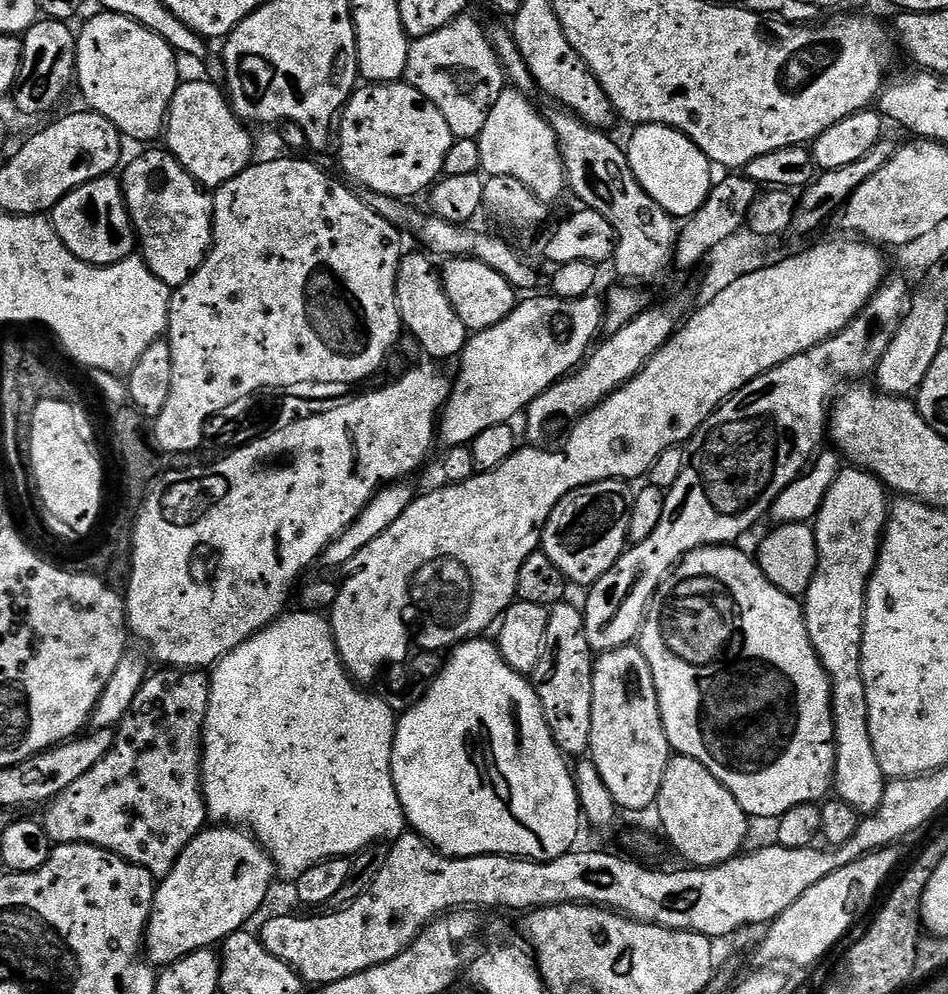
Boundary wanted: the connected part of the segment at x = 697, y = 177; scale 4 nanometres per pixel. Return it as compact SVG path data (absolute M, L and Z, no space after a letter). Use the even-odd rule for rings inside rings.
M641 124L633 127L631 131L632 137L629 138L628 144L626 143L626 151L630 170L634 172L634 178L638 178L642 190L646 190L646 194L650 194L650 198L654 198L654 202L658 202L658 206L662 206L662 210L666 210L673 218L693 216L706 202L712 189L714 183L712 161L706 154L702 154L702 150L698 150L694 141L686 138L686 134L668 128L664 124Z

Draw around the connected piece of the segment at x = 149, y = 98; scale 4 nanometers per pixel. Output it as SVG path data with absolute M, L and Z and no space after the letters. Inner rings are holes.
M103 10L97 11L97 16L92 16L84 25L81 26L80 32L78 28L78 35L76 36L76 71L74 73L75 83L80 84L80 92L84 95L84 100L91 111L96 112L102 118L106 118L116 129L121 137L127 138L129 136L132 140L152 140L161 135L166 123L168 115L168 104L174 98L174 94L179 90L182 77L180 77L180 64L178 61L178 53L170 47L162 38L158 38L158 34L154 34L154 30L146 30L146 26L142 26L138 22L134 22L130 18L126 18L122 14L114 14L113 12L106 12Z

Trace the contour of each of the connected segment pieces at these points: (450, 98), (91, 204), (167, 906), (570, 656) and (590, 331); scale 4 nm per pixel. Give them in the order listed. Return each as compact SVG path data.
M457 18L445 28L417 36L409 43L404 80L442 110L442 118L446 118L455 139L476 140L488 112L505 90L506 80L485 31L464 19Z
M115 175L100 176L63 196L52 209L50 219L58 238L62 238L64 245L87 264L117 264L137 251L136 229L132 227L132 219L124 205L121 181Z
M240 826L205 827L188 843L186 850L182 850L170 874L155 885L146 933L147 959L153 965L167 966L199 948L212 948L227 940L230 934L241 931L247 925L244 923L263 906L272 888L272 879L277 879L277 876L272 857L251 831Z
M569 602L551 605L548 614L546 635L542 637L542 654L538 658L538 666L531 673L530 683L536 690L536 697L542 706L542 714L550 726L550 734L560 747L565 757L580 758L588 752L590 742L590 722L592 721L592 666L594 653L590 642L586 642L584 633L584 614L579 607Z
M551 294L540 295L521 299L498 326L469 335L468 344L458 357L460 377L454 380L438 424L445 445L471 445L482 430L515 421L515 416L519 417L534 398L579 368L589 355L606 320L601 297L599 300L599 295L593 294L577 300L559 300Z

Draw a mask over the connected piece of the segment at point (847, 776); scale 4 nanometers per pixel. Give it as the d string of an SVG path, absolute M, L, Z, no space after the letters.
M848 466L840 473L840 477L830 486L826 498L820 507L820 513L816 515L814 529L817 540L817 568L814 570L813 578L809 583L808 591L802 596L802 607L804 609L804 621L806 630L810 634L810 642L822 662L822 666L828 671L828 676L832 679L832 719L836 721L836 774L834 777L834 792L839 799L846 801L855 812L860 813L861 817L871 817L872 813L878 810L878 806L884 797L884 786L886 777L884 771L878 766L878 758L874 754L874 746L870 742L868 733L868 707L866 706L866 686L862 682L862 670L860 669L860 647L864 637L864 607L866 606L865 594L868 592L868 583L872 573L876 571L876 557L880 555L880 546L884 539L884 529L888 527L890 517L890 497L889 489L883 480L879 480L873 472L866 472L859 466Z

